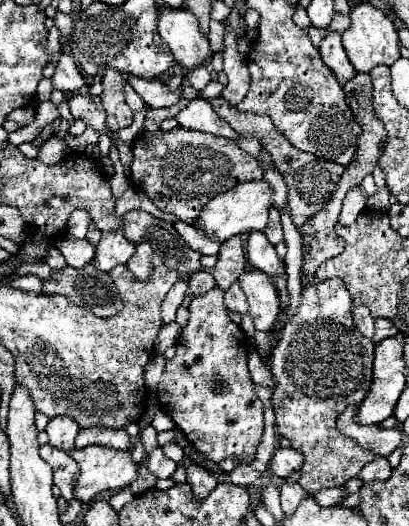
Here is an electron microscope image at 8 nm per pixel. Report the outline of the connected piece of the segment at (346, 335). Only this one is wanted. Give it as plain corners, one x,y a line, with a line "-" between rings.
330,279
320,285
302,289
302,303
298,307
298,313
282,329
278,345
272,349
266,363
278,381
274,395
278,435
290,439
292,447
304,453
304,465
300,469
298,483
310,493
344,485
352,477
358,477
360,469
374,459
372,451
356,445
356,441
344,437
336,429
338,415
344,413
348,405
362,403
364,397
368,395
372,385
372,361
374,361
374,343
366,339
352,323
352,299
344,287
344,281

